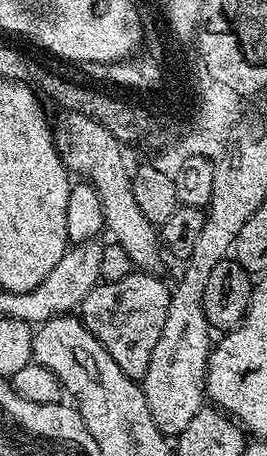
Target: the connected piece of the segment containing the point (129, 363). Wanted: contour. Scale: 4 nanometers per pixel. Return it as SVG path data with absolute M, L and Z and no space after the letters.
M133 272L125 276L125 280L100 281L99 285L89 292L89 296L85 296L81 307L81 317L89 332L93 332L105 352L109 352L113 360L117 360L117 368L121 368L125 376L136 380L142 380L145 372L149 372L149 356L153 356L153 348L157 348L157 340L161 340L161 328L165 328L165 315L169 313L171 299L169 286L147 273L151 272Z

